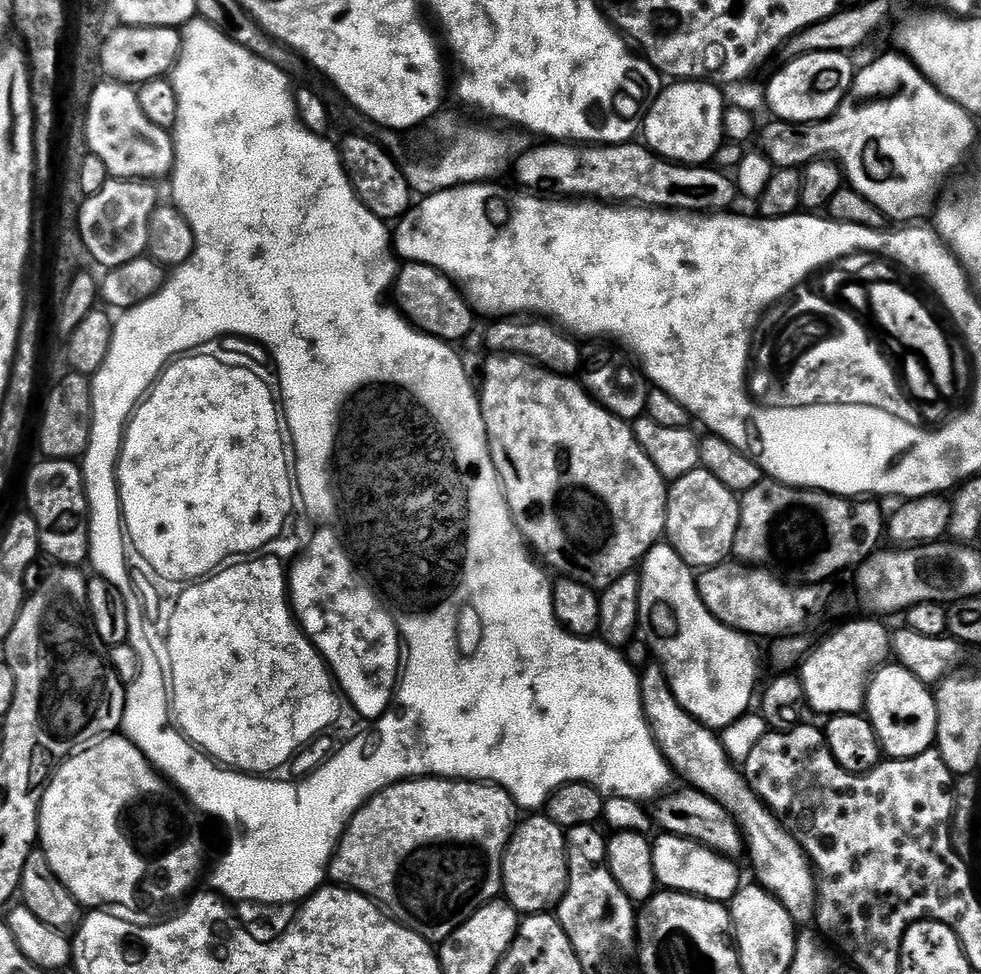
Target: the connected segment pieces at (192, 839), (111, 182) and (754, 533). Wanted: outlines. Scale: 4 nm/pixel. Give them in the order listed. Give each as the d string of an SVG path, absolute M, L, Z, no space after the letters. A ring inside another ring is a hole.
M109 734L79 749L52 773L44 789L44 797L40 799L38 844L50 862L50 870L54 870L62 886L66 886L66 890L70 890L70 894L74 894L76 901L85 909L100 910L105 906L111 906L116 910L133 908L136 912L152 912L155 908L170 903L171 900L183 901L197 887L195 884L199 882L200 871L204 868L204 836L200 833L200 824L195 818L197 819L188 801L157 772L153 764L144 757L142 750L138 750L133 740L123 734Z
M110 178L102 190L96 195L87 197L80 208L77 228L80 234L81 247L92 256L93 260L102 265L103 269L117 268L126 262L141 259L148 249L149 222L153 211L160 200L151 183L145 181L128 181Z
M765 478L758 482L758 486L754 486L749 492L743 493L739 497L740 502L740 525L738 526L738 534L734 538L734 546L732 551L735 559L740 562L749 562L754 566L775 566L777 569L785 568L788 572L793 572L797 576L797 581L805 584L824 584L828 582L831 576L836 576L839 572L849 570L855 570L881 547L880 539L883 541L886 536L886 512L883 512L879 508L879 503L873 502L871 499L864 498L859 501L860 504L855 508L853 501L846 496L836 496L833 492L821 492L819 490L813 490L811 488L794 488L790 484L781 484L778 480L771 478Z

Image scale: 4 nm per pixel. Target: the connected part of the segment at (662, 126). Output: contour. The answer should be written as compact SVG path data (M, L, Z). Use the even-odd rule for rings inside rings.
M702 80L672 82L663 89L644 116L642 140L657 156L678 164L704 166L715 161L716 152L726 140L724 109L726 101L715 83Z

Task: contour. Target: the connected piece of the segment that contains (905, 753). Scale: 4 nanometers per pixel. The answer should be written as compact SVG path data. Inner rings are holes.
M889 662L876 671L868 688L866 715L878 734L885 757L914 758L936 743L938 710L933 689L898 663Z

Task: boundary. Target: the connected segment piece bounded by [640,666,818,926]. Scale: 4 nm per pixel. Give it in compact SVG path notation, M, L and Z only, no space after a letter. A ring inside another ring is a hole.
M648 666L640 676L640 693L644 703L644 717L652 727L652 736L660 752L677 777L689 780L691 787L704 792L731 814L744 836L747 859L752 859L755 883L765 888L786 910L798 926L811 925L816 915L818 885L816 873L804 848L787 832L760 795L750 787L743 771L729 756L721 737L713 729L692 717L674 698L663 668Z

